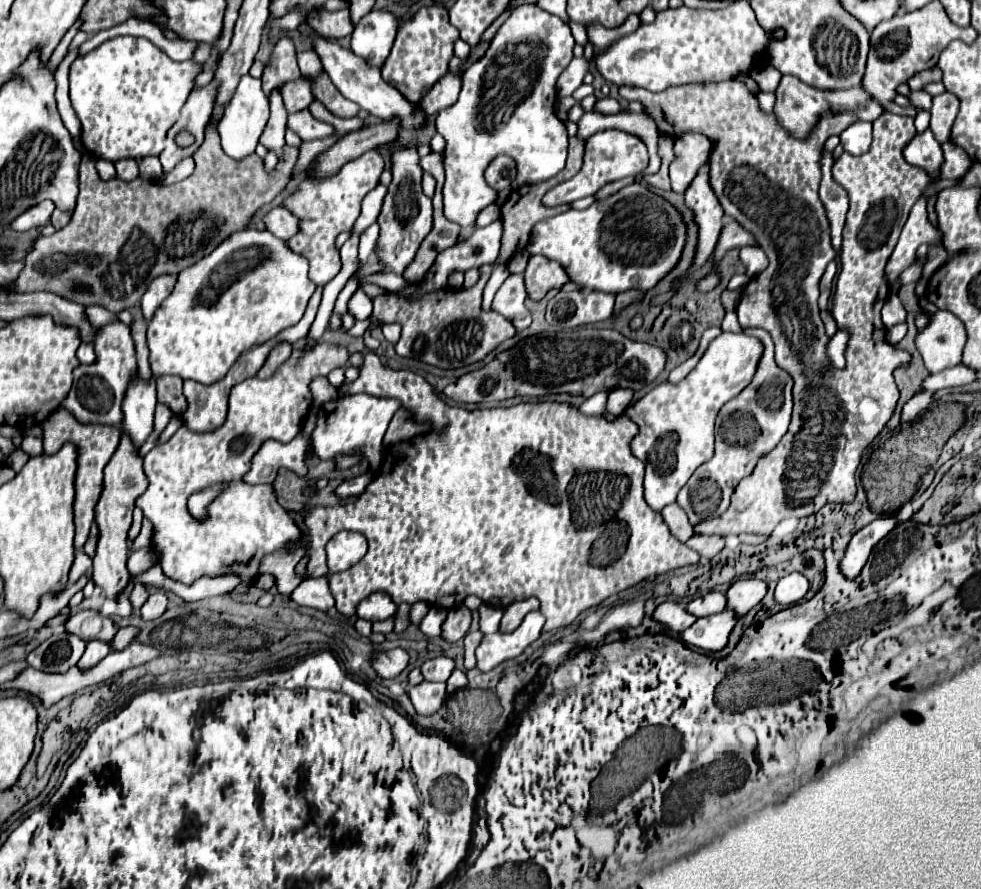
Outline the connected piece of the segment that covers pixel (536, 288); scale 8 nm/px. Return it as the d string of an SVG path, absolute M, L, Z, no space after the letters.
M530 256L524 276L528 296L534 300L544 298L550 288L560 288L564 282L568 282L564 268L558 262L552 262L544 256Z

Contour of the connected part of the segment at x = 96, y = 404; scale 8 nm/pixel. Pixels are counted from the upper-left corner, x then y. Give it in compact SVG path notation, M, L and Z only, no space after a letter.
M122 322L102 326L102 330L94 342L94 350L96 350L96 362L94 364L76 366L74 386L68 392L68 398L62 402L62 408L68 408L80 422L120 426L124 394L138 374L136 348L132 342L130 328L124 326Z

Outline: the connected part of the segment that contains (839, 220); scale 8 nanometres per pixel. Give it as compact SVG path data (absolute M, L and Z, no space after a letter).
M822 150L822 182L820 182L820 200L824 202L830 226L832 226L832 246L838 252L842 244L842 228L848 212L848 196L840 184L832 180L830 168L834 164L832 152Z

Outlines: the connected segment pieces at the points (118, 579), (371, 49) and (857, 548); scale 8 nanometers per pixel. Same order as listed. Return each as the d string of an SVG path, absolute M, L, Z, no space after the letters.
M122 434L118 450L112 454L108 466L104 468L104 490L96 504L96 524L100 530L96 556L94 556L94 572L92 578L96 586L104 590L106 596L116 596L120 590L128 586L130 572L126 568L128 560L128 530L132 526L132 510L136 498L146 490L148 480L142 470L142 458L136 454L132 440Z
M372 10L366 14L352 32L352 52L364 58L368 66L382 66L392 50L396 38L398 20L384 10Z
M888 516L888 518L878 518L874 522L870 522L868 526L864 526L862 530L858 530L848 548L846 548L846 554L840 562L840 572L844 574L844 578L852 580L860 574L862 566L866 564L872 548L878 544L880 538L884 538L892 528L896 526L896 518L894 516Z

